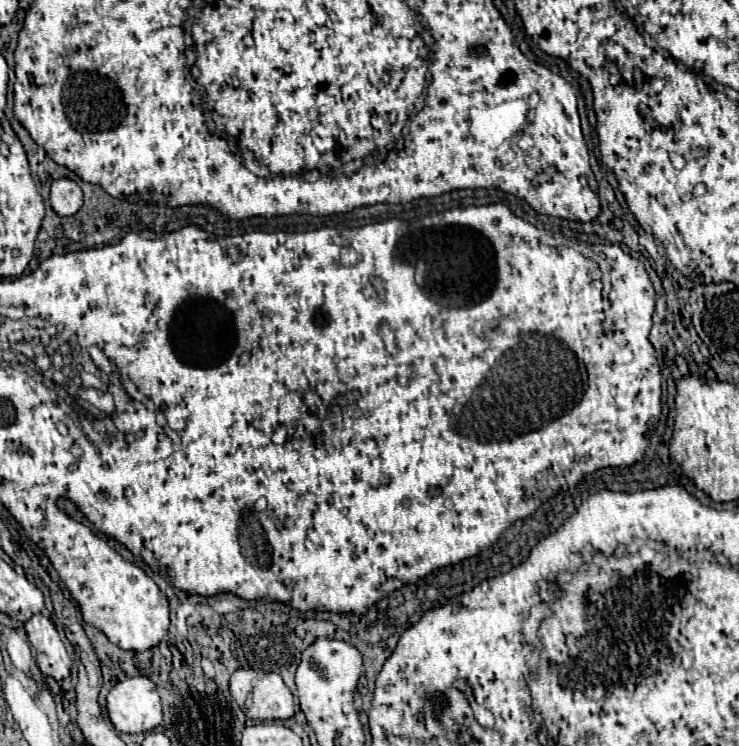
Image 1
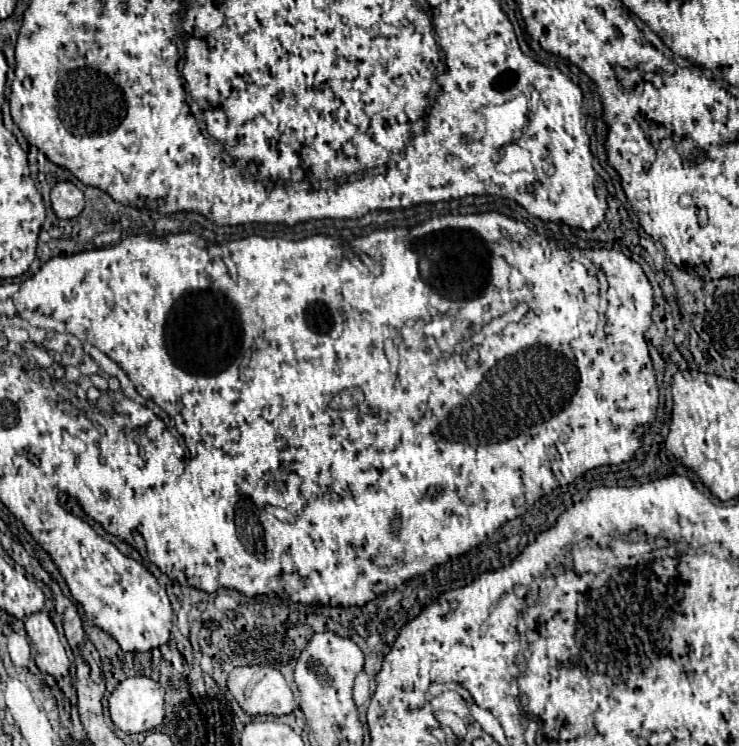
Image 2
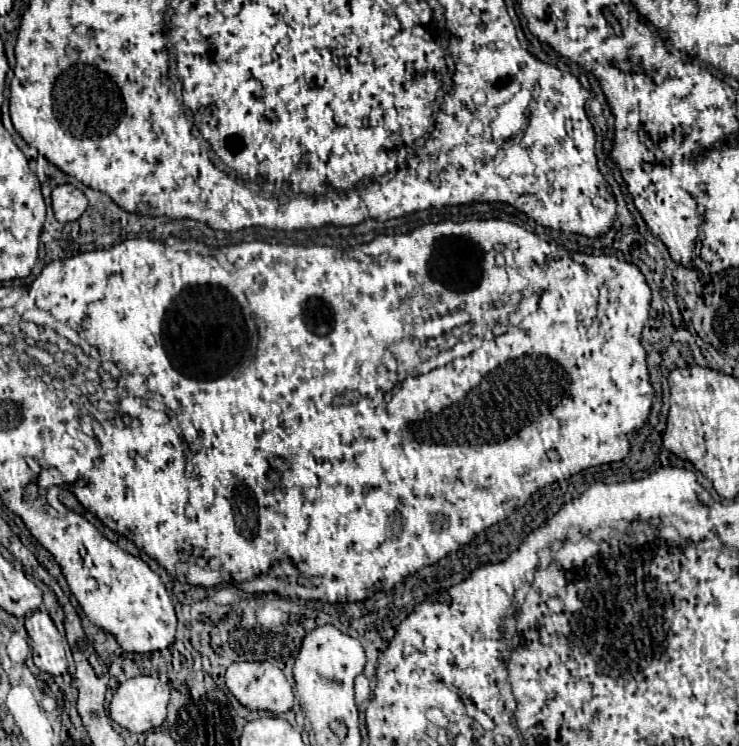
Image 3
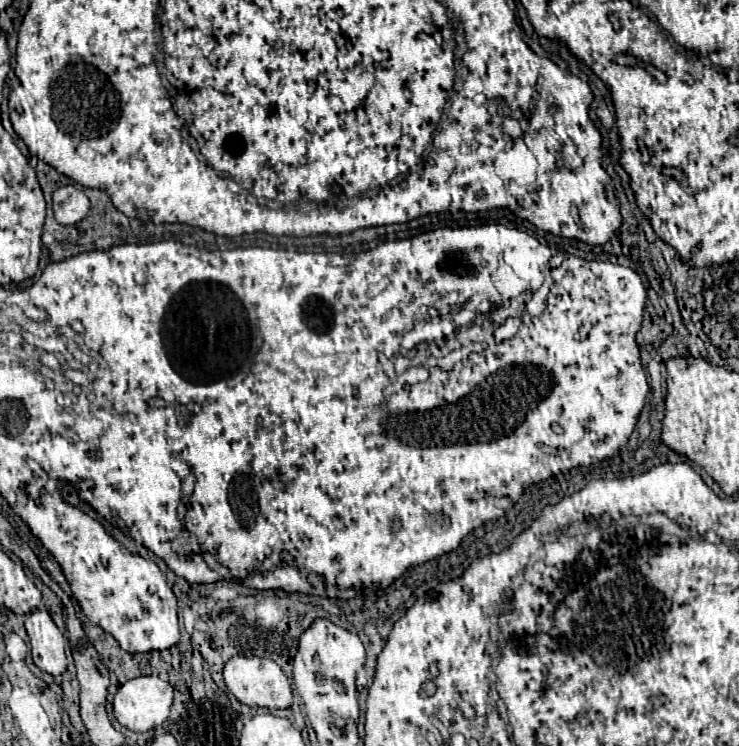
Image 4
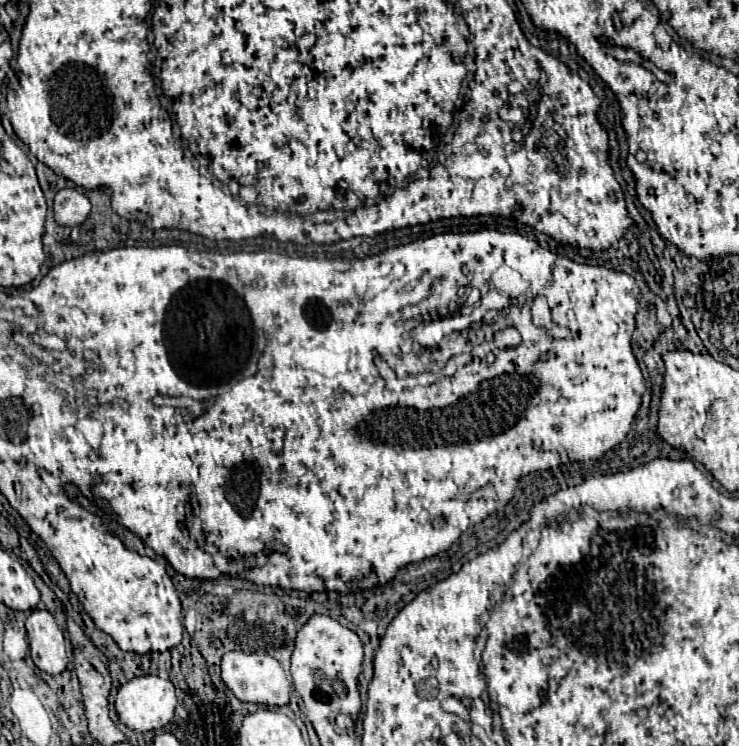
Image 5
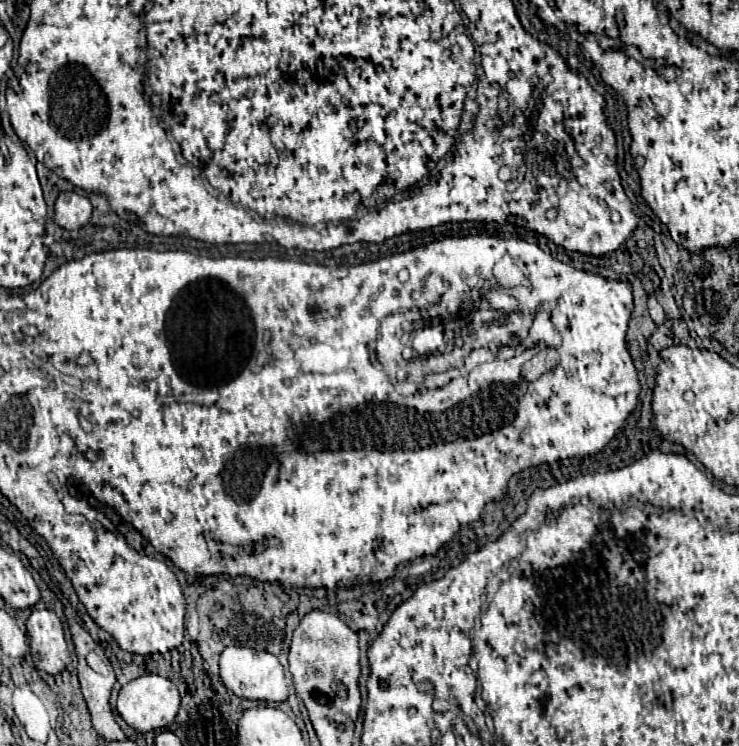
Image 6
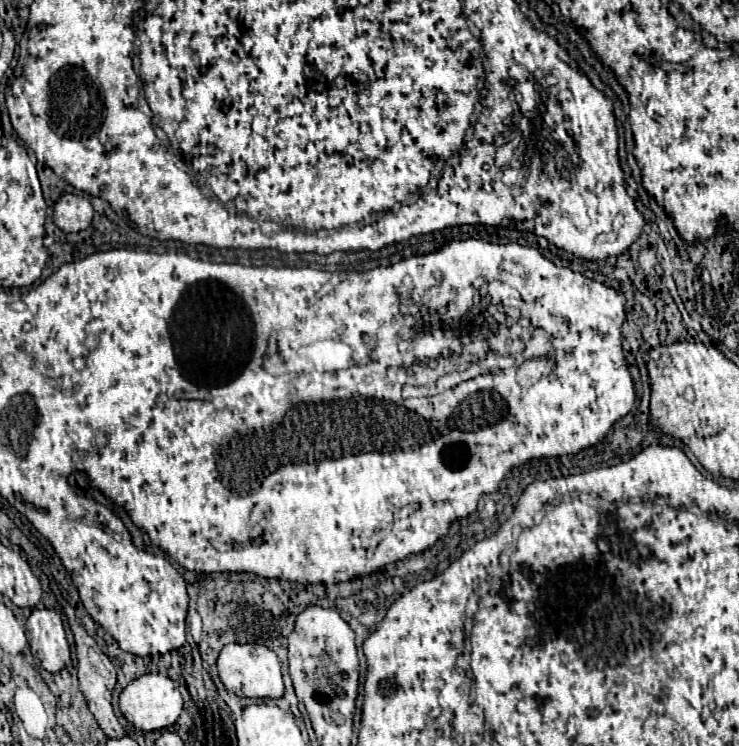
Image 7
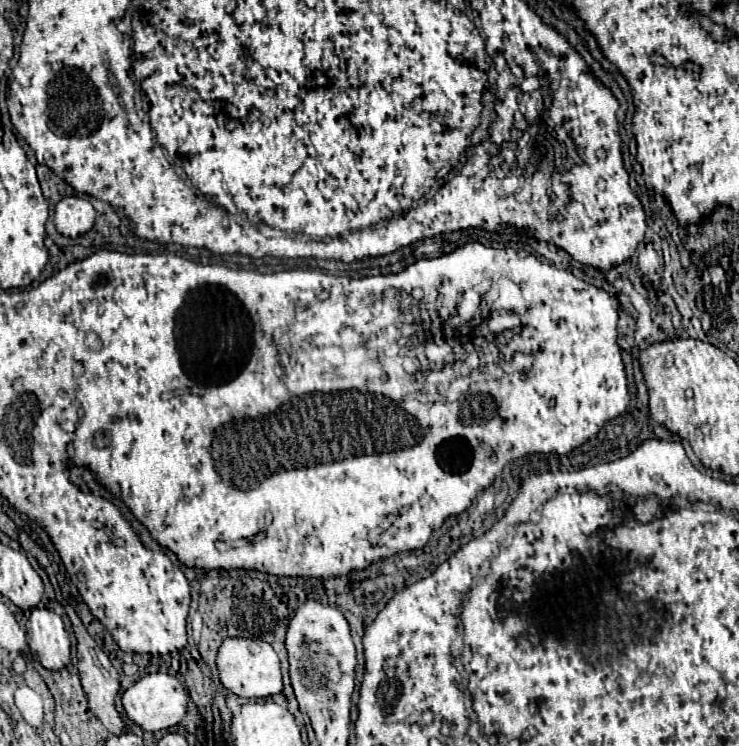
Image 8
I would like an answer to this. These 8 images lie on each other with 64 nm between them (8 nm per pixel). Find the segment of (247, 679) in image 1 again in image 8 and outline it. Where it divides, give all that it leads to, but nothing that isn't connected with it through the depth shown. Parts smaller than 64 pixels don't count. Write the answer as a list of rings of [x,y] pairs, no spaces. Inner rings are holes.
[[[228,638],[218,650],[218,674],[224,688],[244,698],[268,698],[282,692],[282,674],[280,674],[280,658],[272,650],[272,646],[264,640],[250,638]]]

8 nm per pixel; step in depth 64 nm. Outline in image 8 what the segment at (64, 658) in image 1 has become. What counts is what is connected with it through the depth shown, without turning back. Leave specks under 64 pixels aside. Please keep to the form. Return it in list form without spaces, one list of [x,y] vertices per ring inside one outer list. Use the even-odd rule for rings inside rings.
[[[44,606],[32,610],[25,625],[28,646],[38,654],[46,670],[62,670],[70,664],[70,638],[62,618]]]

